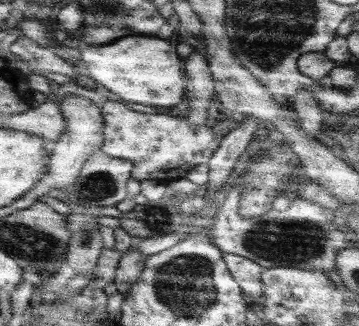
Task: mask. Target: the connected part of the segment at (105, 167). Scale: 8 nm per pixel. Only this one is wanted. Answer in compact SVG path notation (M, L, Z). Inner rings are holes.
M94 150L86 161L84 161L78 175L76 175L72 183L64 185L62 189L51 188L48 190L48 195L62 201L68 205L71 212L78 212L83 207L90 207L93 209L112 211L116 203L122 201L128 195L126 193L126 181L130 177L132 163L114 159L100 150Z

